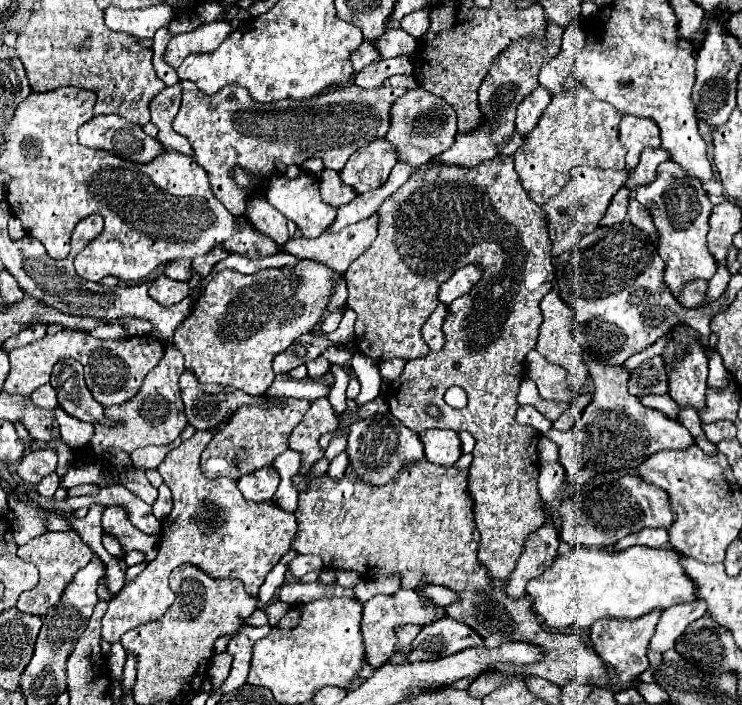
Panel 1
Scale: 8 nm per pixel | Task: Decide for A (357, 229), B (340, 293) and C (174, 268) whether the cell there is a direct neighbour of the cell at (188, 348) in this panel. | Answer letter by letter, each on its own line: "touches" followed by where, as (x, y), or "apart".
A: touches (322, 264)
B: touches (333, 291)
C: apart

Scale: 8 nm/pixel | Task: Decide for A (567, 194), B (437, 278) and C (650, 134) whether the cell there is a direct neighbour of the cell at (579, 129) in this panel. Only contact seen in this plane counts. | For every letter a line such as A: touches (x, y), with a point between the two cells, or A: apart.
A: touches (570, 177)
B: touches (521, 184)
C: touches (621, 142)

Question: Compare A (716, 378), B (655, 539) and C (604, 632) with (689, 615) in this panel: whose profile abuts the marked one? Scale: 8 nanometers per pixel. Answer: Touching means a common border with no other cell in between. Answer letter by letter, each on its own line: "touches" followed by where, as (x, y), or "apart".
A: apart
B: apart
C: touches (655, 630)

